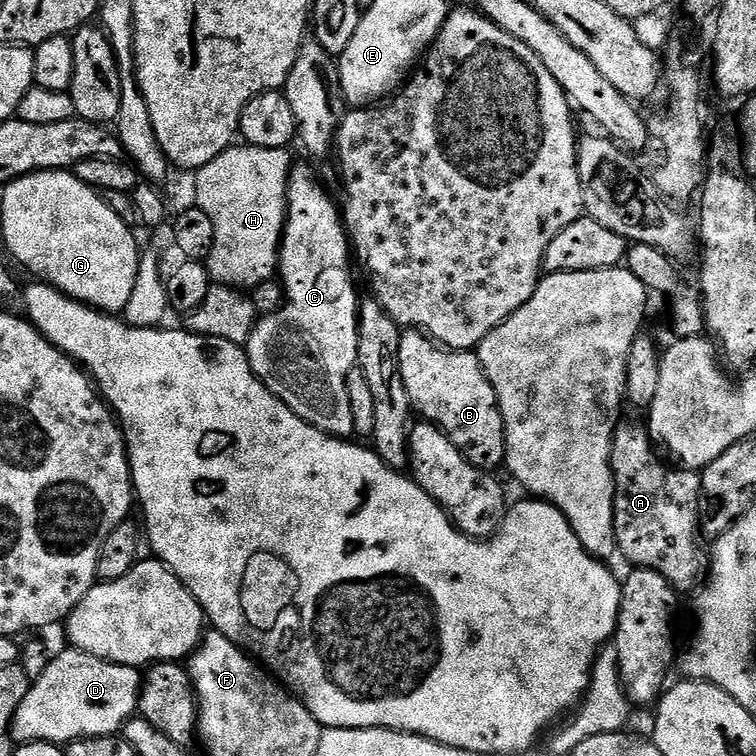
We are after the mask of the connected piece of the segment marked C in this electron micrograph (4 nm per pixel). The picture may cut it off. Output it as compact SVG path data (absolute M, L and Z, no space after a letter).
M293 163L292 171L288 174L288 215L284 221L284 235L280 238L280 259L278 261L278 276L284 285L285 302L277 312L271 312L268 316L260 316L256 322L256 329L247 342L246 351L248 361L252 367L252 373L264 383L264 385L280 399L287 408L298 418L302 418L310 426L322 430L331 436L348 438L356 431L354 426L354 410L350 410L350 390L348 389L348 376L358 364L358 338L360 337L360 306L361 297L356 297L356 284L352 281L352 264L354 256L350 251L350 241L344 227L344 217L341 209L328 197L326 189L320 185L316 172L308 164Z

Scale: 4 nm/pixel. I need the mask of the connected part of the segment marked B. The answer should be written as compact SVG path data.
M404 330L400 333L398 362L412 407L424 415L421 417L427 423L441 428L456 449L481 472L492 472L504 464L506 434L502 410L475 351L454 352L419 330Z

